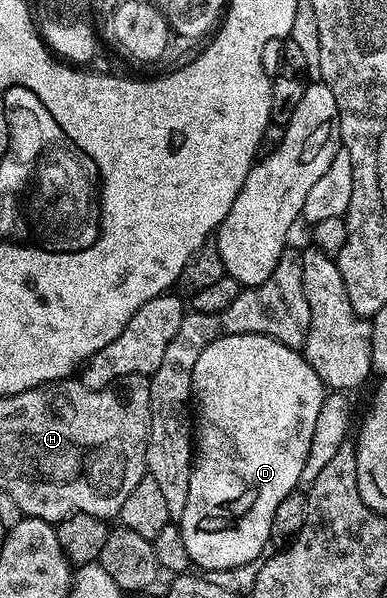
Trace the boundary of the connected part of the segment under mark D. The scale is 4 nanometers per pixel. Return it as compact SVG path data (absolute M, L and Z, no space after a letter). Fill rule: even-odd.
M227 332L222 338L210 342L205 352L197 356L197 364L193 364L191 388L193 402L197 407L197 437L193 442L189 500L185 500L185 512L177 520L177 525L185 540L185 549L189 552L192 563L196 567L200 566L200 571L237 569L238 566L247 565L258 558L263 547L272 541L273 512L277 512L277 504L281 504L285 496L296 493L300 485L301 468L305 468L305 456L309 456L309 444L313 440L313 428L317 428L317 412L321 412L325 387L298 349L281 344L264 334Z

